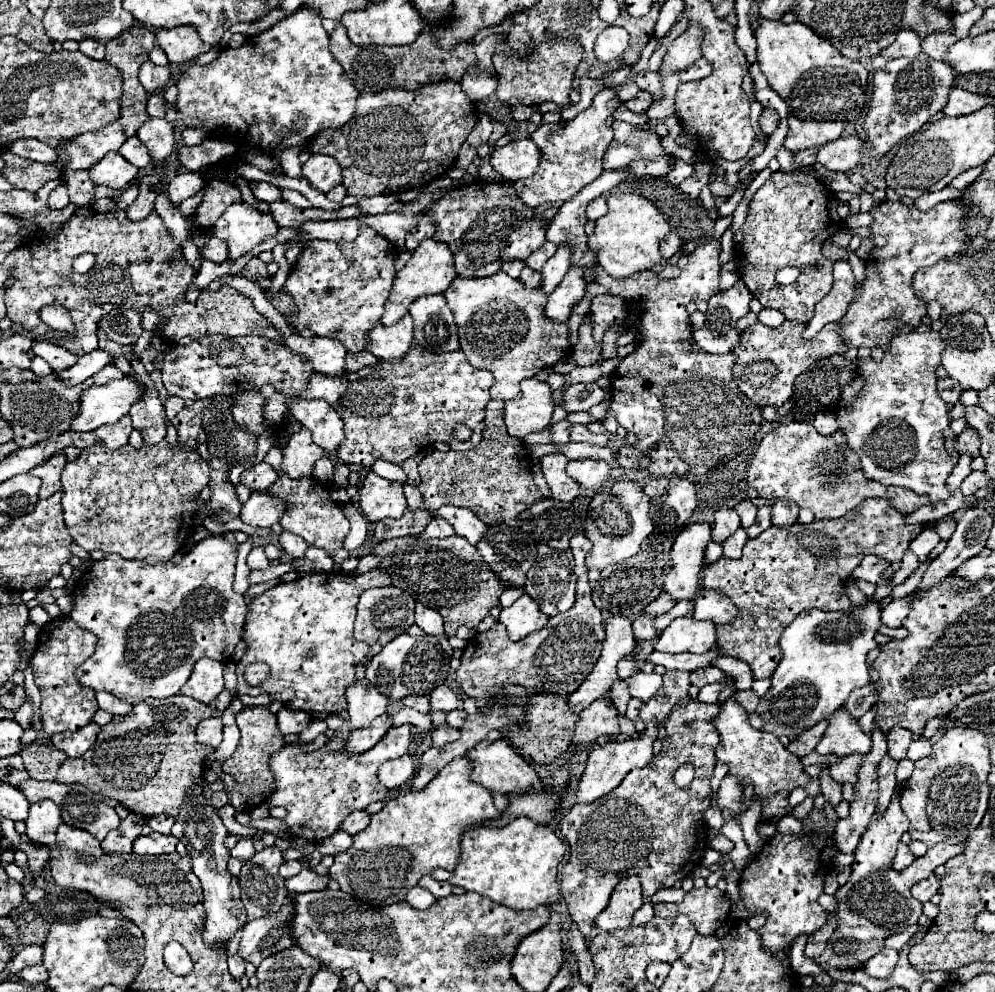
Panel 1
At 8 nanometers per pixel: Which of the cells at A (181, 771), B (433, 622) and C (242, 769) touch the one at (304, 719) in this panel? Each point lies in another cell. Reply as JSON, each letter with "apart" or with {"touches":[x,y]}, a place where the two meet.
{"A":"apart","B":"apart","C":{"touches":[277,725]}}

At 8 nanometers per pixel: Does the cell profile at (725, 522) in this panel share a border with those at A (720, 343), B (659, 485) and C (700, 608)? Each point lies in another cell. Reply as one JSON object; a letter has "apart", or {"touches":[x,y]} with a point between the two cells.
{"A":"apart","B":"apart","C":"apart"}

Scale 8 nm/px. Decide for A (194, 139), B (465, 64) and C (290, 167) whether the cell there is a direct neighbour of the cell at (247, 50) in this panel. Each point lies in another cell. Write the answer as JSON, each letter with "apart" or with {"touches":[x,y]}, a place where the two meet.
{"A":{"touches":[195,128]},"B":{"touches":[341,66]},"C":{"touches":[282,155]}}

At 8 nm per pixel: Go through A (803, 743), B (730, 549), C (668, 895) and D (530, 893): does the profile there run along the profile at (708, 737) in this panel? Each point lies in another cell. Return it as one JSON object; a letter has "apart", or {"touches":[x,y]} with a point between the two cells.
{"A":"apart","B":"apart","C":{"touches":[661,889]},"D":{"touches":[562,838]}}

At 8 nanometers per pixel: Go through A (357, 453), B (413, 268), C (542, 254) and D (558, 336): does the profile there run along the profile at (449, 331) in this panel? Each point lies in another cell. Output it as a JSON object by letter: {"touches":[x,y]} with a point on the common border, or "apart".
{"A":{"touches":[434,351]},"B":{"touches":[420,297]},"C":"apart","D":{"touches":[454,321]}}

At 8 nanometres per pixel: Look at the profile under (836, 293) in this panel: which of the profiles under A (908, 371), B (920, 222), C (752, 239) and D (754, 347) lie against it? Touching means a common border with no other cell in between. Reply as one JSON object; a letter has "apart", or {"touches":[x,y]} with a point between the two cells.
{"A":"apart","B":{"touches":[849,304]},"C":{"touches":[825,296]},"D":{"touches":[818,333]}}

